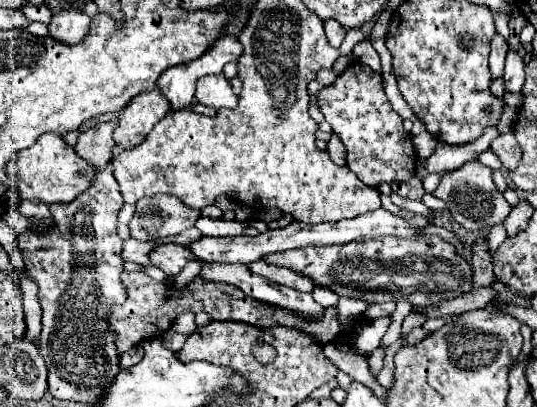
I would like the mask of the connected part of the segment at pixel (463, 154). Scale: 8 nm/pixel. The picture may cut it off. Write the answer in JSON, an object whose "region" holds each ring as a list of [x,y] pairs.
{"region":[[[487,127],[483,137],[473,141],[473,143],[467,143],[467,145],[459,145],[459,147],[453,147],[453,145],[447,145],[447,143],[439,143],[435,153],[425,159],[423,163],[417,165],[417,177],[423,179],[425,175],[429,173],[447,173],[447,171],[455,171],[459,169],[463,163],[475,159],[479,153],[487,151],[491,141],[497,137],[497,127]]]}

